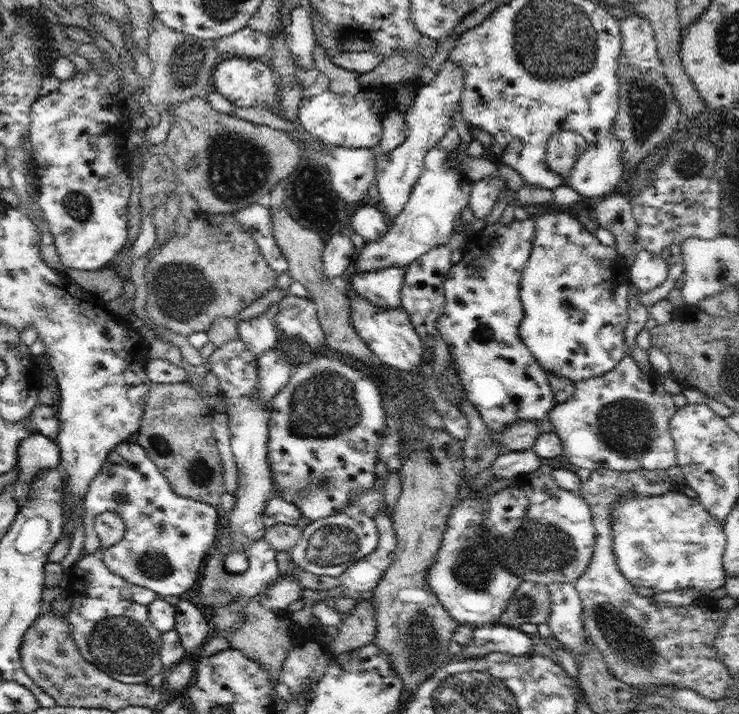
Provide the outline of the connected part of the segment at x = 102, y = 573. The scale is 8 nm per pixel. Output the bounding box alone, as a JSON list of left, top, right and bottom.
[65,553,162,684]

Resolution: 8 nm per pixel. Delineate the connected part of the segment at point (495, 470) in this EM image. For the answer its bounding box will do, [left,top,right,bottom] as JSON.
[490,448,542,483]

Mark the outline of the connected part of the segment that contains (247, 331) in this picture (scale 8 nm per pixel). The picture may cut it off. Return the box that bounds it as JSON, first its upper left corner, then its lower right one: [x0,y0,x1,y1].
[237,304,279,358]

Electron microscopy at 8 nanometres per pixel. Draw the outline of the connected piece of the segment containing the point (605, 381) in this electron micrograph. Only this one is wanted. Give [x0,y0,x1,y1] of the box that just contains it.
[549,284,678,471]

